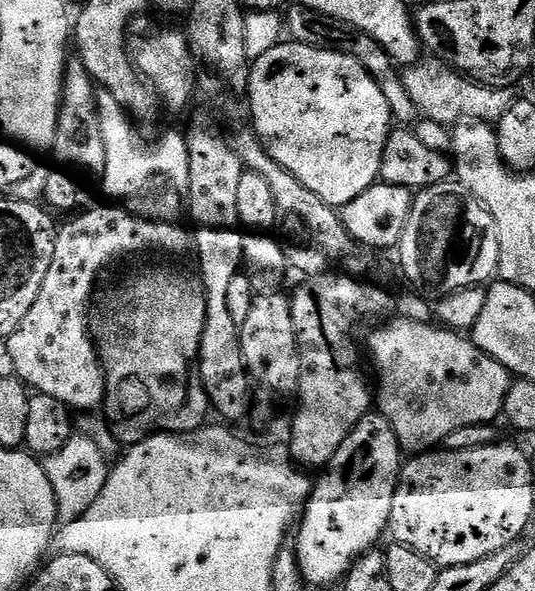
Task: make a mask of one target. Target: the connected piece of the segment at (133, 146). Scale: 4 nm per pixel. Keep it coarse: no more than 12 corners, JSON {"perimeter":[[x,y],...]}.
{"perimeter":[[107,91],[97,95],[106,148],[103,195],[123,202],[168,176],[187,189],[182,136],[147,144]]}

